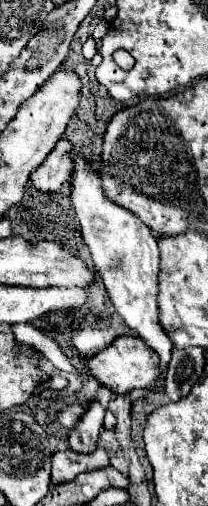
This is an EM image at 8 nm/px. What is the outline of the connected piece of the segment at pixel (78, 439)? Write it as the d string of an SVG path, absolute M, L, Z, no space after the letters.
M90 401L88 409L82 413L78 425L68 431L68 445L78 453L92 453L98 445L98 435L104 423L104 407L100 401Z

